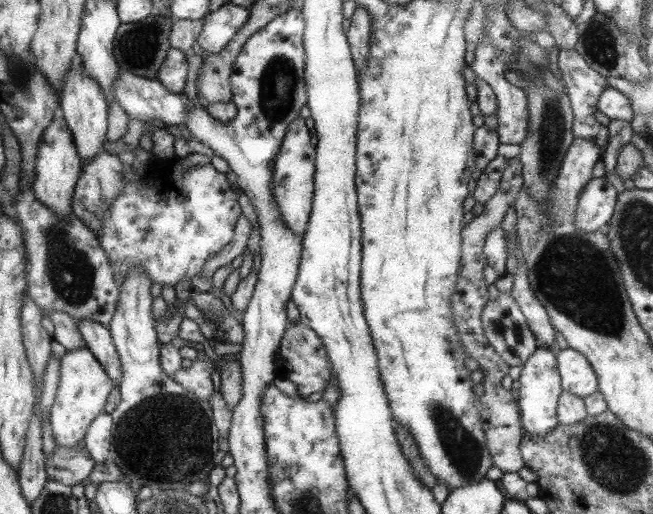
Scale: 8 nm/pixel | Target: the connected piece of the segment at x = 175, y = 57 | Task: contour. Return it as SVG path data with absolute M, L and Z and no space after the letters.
M176 47L171 48L157 74L158 81L160 81L168 91L176 94L184 94L186 74L188 74L187 54L178 50Z

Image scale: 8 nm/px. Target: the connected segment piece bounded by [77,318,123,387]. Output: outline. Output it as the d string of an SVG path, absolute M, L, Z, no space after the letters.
M91 320L77 321L85 346L103 366L112 384L118 386L122 378L122 365L109 328Z

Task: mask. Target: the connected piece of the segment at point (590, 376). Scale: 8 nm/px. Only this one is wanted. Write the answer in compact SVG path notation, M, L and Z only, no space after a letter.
M570 347L557 349L557 361L563 392L584 399L598 391L596 373L580 352Z

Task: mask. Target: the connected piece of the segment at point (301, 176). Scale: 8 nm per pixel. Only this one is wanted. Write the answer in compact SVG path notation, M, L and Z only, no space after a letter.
M298 117L289 126L284 137L280 153L272 168L272 197L277 202L280 216L288 230L294 231L303 240L304 233L310 222L314 194L314 174L316 152L312 146L310 130L306 127L306 119Z

